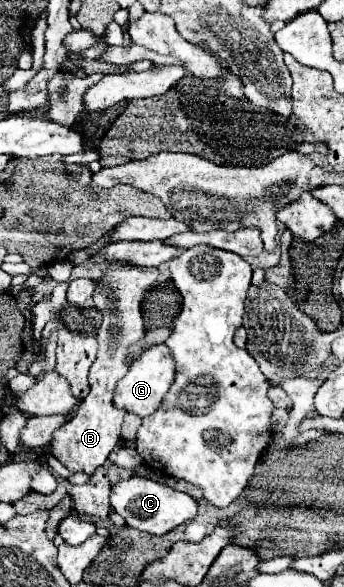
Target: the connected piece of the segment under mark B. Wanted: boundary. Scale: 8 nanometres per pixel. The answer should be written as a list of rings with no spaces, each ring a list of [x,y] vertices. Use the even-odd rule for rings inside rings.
[[[107,265],[107,269],[103,269],[103,277],[95,281],[93,303],[103,313],[103,323],[97,331],[99,353],[89,371],[91,391],[73,413],[73,419],[65,427],[61,427],[51,441],[51,455],[57,457],[65,467],[69,467],[75,473],[77,471],[93,473],[97,467],[101,467],[107,461],[107,455],[119,443],[125,411],[113,405],[113,393],[117,383],[125,377],[129,369],[127,363],[129,347],[145,337],[141,301],[145,293],[151,289],[151,285],[155,285],[157,277],[159,277],[157,267],[129,269],[127,265]]]

